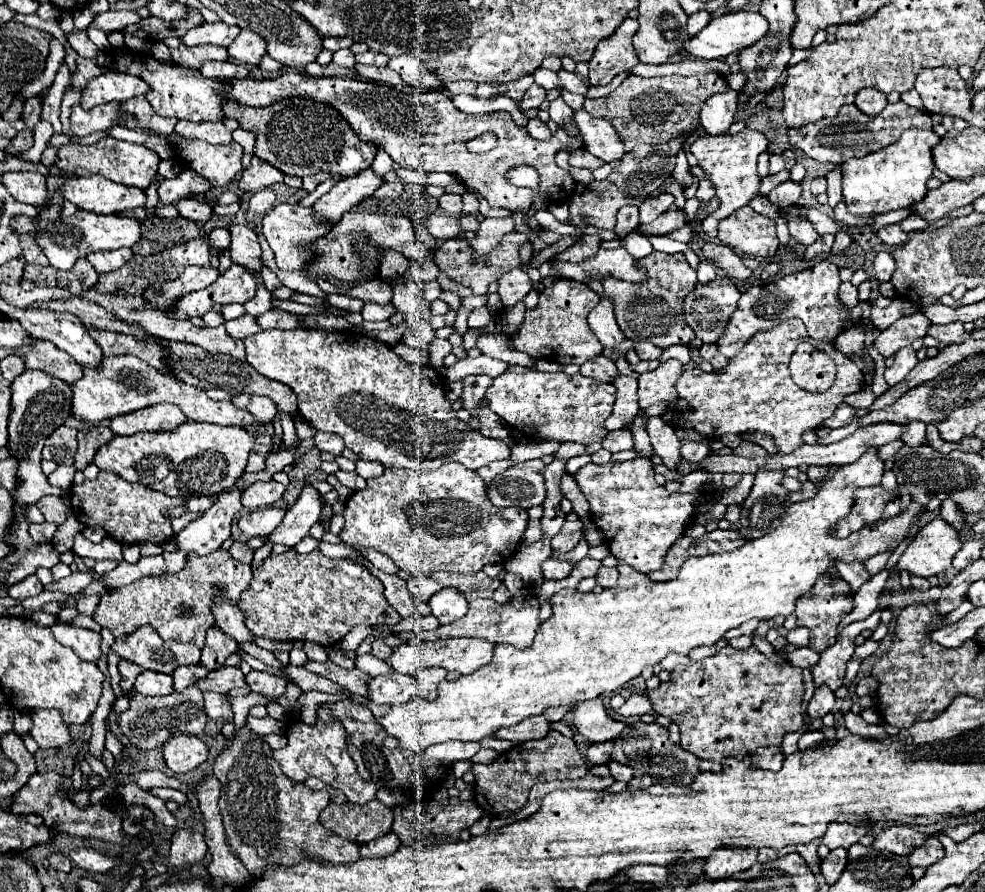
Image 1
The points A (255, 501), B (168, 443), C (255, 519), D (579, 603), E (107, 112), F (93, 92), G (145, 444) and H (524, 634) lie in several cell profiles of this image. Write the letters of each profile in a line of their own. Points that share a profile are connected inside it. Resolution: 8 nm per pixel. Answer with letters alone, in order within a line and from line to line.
A
B G
C
D
E
F
H

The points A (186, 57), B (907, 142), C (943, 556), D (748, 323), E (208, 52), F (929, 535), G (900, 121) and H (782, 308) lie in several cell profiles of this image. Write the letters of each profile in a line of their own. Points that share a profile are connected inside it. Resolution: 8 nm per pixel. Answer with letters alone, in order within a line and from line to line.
A E
B
C F
D H
G

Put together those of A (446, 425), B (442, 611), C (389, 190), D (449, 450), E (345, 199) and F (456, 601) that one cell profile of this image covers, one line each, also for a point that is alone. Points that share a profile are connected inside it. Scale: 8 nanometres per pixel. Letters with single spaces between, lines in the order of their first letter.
A D
B F
C
E

